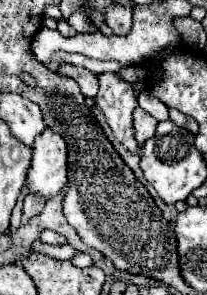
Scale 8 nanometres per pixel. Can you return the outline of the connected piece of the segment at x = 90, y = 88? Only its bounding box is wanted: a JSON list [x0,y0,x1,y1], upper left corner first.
[56,64,98,98]

